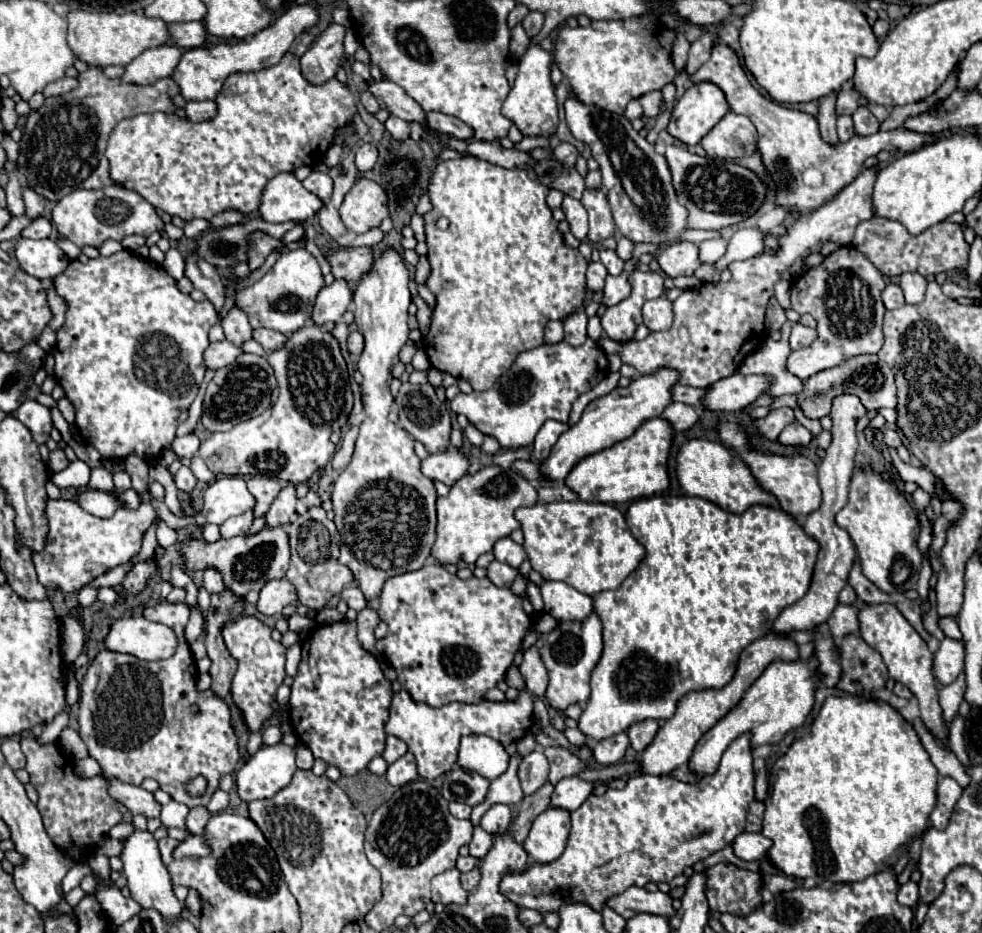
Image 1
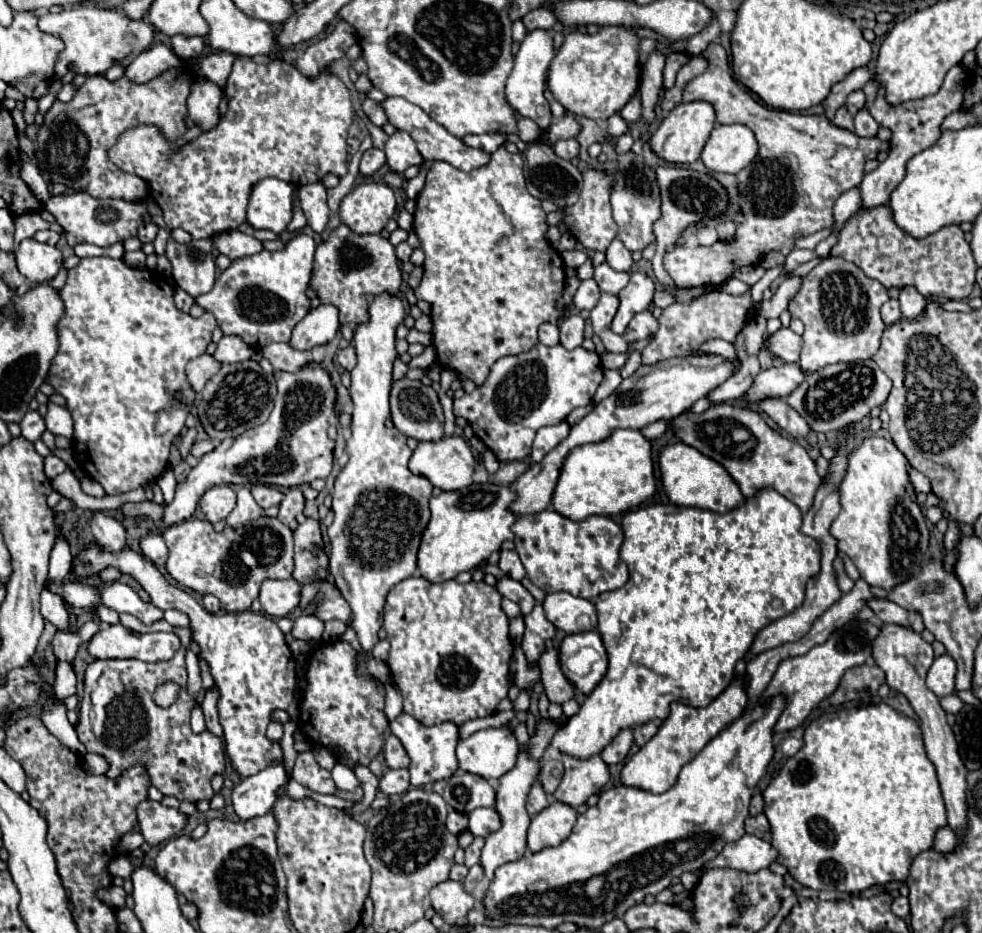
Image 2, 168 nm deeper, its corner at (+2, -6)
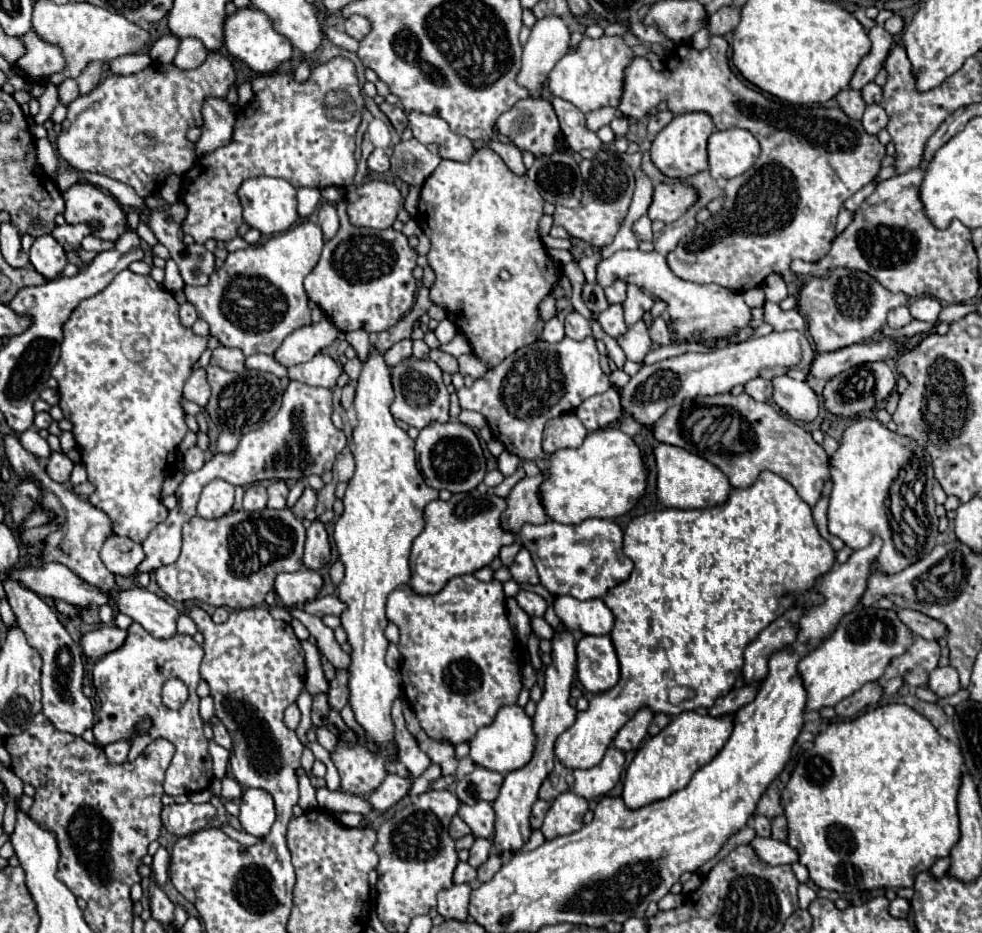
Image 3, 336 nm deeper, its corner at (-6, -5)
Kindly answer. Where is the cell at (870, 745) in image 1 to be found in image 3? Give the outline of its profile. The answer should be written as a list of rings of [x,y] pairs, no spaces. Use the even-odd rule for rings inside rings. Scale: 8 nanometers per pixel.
[[[885,705],[877,707],[873,711],[863,713],[855,721],[839,721],[831,723],[827,731],[819,733],[813,749],[809,751],[807,757],[801,757],[785,791],[781,793],[781,805],[785,809],[785,817],[789,821],[789,845],[799,853],[799,863],[809,869],[809,877],[815,885],[821,889],[829,891],[839,891],[845,895],[853,895],[857,891],[871,891],[871,889],[899,889],[899,887],[913,887],[913,881],[917,873],[927,871],[937,859],[947,857],[951,847],[959,841],[959,817],[957,817],[957,793],[961,787],[961,777],[963,777],[963,757],[961,749],[941,737],[937,729],[931,725],[929,719],[925,719],[921,713],[907,705]]]

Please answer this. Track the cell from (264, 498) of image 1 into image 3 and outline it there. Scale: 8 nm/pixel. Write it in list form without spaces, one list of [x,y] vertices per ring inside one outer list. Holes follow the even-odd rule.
[[[275,481],[267,487],[269,491],[269,503],[267,507],[271,509],[285,509],[287,507],[287,495],[289,495],[289,487],[285,481]]]

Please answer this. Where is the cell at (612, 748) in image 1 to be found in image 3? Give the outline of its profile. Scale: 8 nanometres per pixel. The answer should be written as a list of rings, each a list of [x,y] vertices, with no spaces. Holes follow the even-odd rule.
[[[641,707],[617,733],[617,737],[613,739],[613,745],[621,751],[631,751],[637,749],[641,745],[641,741],[647,735],[647,727],[653,719],[653,711],[649,707]]]

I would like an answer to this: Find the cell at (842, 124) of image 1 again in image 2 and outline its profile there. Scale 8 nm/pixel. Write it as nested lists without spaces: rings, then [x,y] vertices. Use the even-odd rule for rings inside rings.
[[[845,106],[837,110],[837,114],[835,114],[835,118],[833,118],[833,124],[839,126],[839,128],[845,128],[845,130],[849,130],[849,132],[855,132],[855,128],[853,128],[853,116],[847,112]]]

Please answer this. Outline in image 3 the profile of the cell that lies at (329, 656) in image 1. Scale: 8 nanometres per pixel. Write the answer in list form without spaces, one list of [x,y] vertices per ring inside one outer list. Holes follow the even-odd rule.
[[[341,669],[341,671],[337,671],[335,679],[333,679],[331,685],[329,685],[329,691],[327,691],[327,695],[329,695],[329,705],[335,707],[337,711],[347,705],[347,699],[349,699],[347,681],[349,681],[349,673]]]

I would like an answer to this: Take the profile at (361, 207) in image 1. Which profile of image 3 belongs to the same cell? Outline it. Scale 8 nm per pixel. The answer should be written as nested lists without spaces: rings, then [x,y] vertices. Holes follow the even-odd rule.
[[[367,181],[357,187],[347,187],[347,215],[349,215],[351,225],[355,225],[355,227],[387,229],[397,219],[397,213],[401,207],[403,207],[403,197],[393,183]]]

